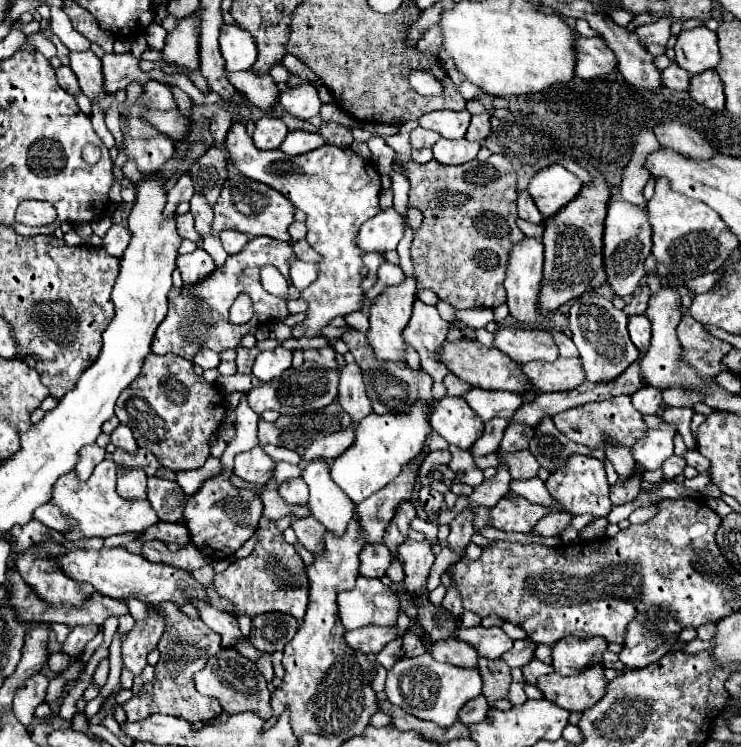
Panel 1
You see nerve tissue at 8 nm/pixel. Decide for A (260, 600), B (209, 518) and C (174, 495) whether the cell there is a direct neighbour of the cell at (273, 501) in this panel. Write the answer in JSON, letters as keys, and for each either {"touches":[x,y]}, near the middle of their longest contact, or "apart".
{"A":{"touches":[268,519]},"B":{"touches":[262,506]},"C":"apart"}

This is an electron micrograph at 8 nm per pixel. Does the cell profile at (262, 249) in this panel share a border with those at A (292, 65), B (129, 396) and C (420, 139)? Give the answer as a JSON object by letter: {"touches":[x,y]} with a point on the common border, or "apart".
{"A":"apart","B":{"touches":[173,354]},"C":"apart"}

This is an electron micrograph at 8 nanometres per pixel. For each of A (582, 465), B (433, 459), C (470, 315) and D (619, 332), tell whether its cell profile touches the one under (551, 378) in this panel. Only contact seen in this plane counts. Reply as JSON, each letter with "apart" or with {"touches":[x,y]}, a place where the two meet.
{"A":"apart","B":"apart","C":"apart","D":{"touches":[582,367]}}

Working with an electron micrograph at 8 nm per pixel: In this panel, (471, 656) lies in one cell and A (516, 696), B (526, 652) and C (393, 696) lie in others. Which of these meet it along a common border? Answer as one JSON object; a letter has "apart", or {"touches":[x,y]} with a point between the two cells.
{"A":"apart","B":"apart","C":{"touches":[449,663]}}

